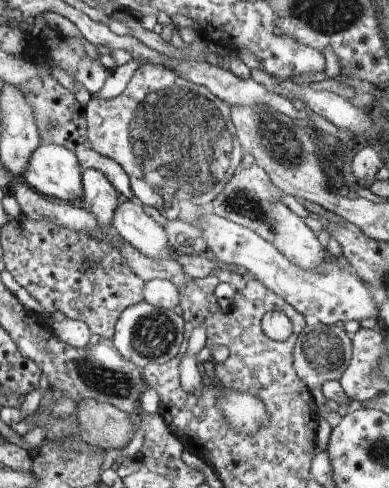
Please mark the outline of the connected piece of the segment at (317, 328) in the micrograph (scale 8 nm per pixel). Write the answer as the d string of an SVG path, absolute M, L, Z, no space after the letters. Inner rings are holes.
M320 322L309 327L305 325L297 336L295 347L293 350L293 365L298 373L300 380L306 384L311 390L312 388L320 388L326 381L339 381L344 370L348 368L350 359L352 358L352 341L350 334L346 333L344 326L341 324L325 325Z

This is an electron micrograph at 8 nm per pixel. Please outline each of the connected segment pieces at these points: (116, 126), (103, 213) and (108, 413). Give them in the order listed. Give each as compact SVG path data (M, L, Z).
M142 63L120 95L109 99L92 97L85 108L90 146L115 160L128 175L133 196L166 218L182 220L188 205L208 206L216 200L216 194L230 182L242 160L230 101L214 96L202 84L183 79L166 64Z
M85 169L85 199L80 206L92 211L101 225L112 225L117 210L119 192L105 173L96 169Z
M82 399L77 410L81 438L90 445L122 449L134 434L129 414L110 403Z

